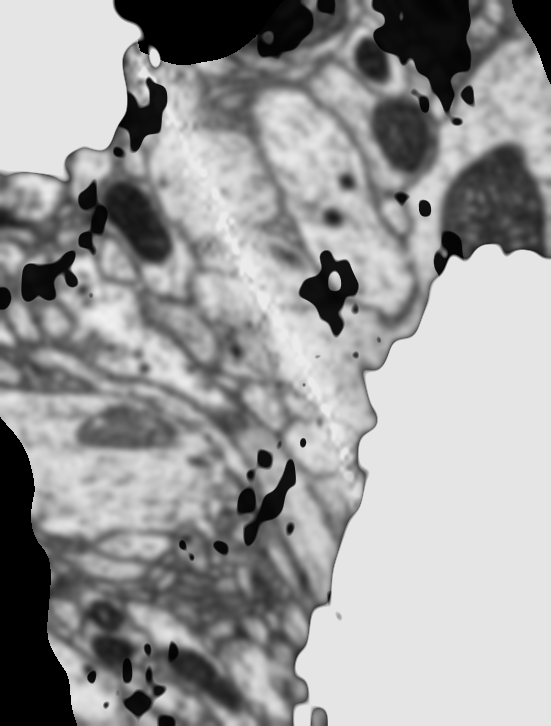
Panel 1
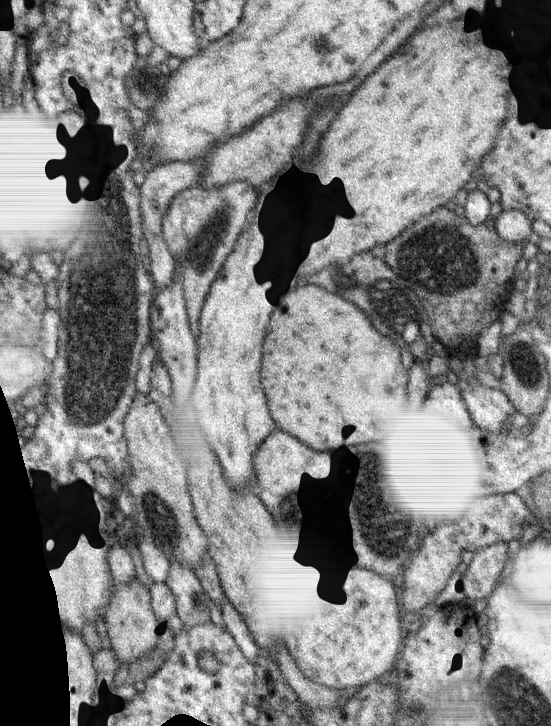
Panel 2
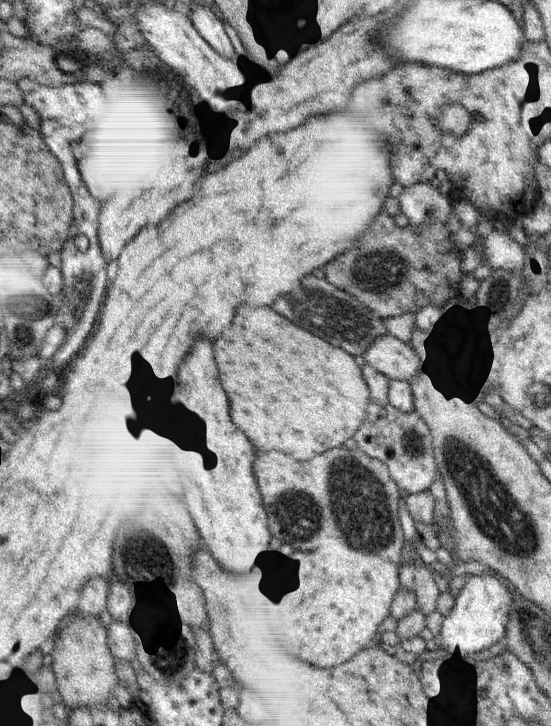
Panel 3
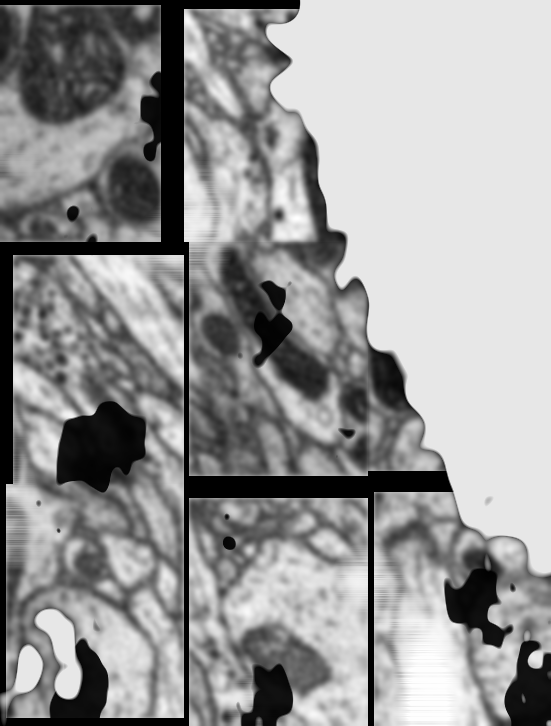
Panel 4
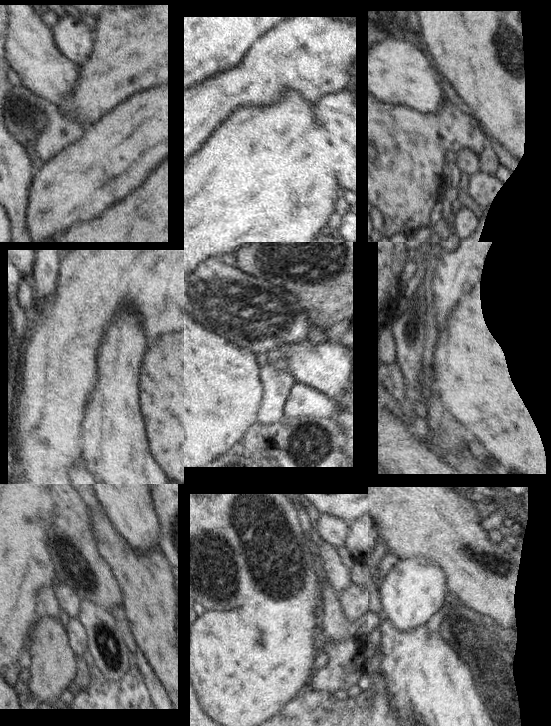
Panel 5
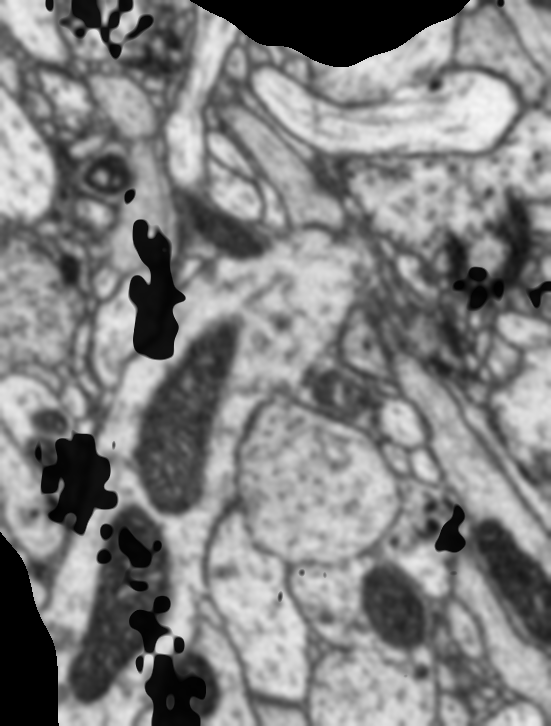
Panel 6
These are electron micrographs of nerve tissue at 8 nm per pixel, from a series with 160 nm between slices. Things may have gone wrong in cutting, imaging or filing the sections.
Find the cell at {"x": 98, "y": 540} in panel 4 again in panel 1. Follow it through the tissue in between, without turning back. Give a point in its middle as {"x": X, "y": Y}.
{"x": 310, "y": 444}

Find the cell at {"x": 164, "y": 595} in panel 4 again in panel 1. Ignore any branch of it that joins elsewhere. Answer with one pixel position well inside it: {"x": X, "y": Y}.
{"x": 262, "y": 400}

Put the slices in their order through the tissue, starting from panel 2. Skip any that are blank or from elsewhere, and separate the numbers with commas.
2, 5, 3, 6, 1, 4

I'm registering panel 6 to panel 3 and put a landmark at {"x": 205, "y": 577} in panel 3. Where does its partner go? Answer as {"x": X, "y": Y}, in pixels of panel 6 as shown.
{"x": 232, "y": 668}

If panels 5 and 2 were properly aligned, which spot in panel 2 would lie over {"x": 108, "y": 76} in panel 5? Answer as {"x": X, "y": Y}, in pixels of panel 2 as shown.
{"x": 257, "y": 62}

